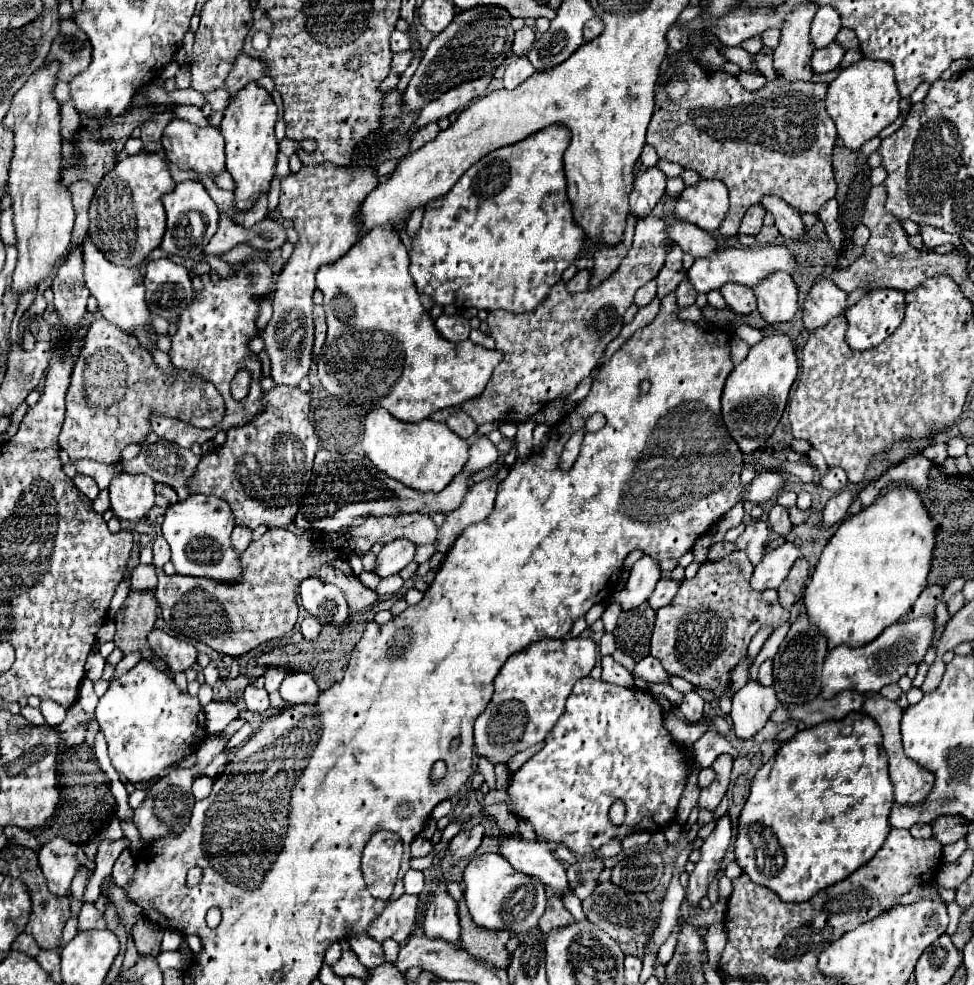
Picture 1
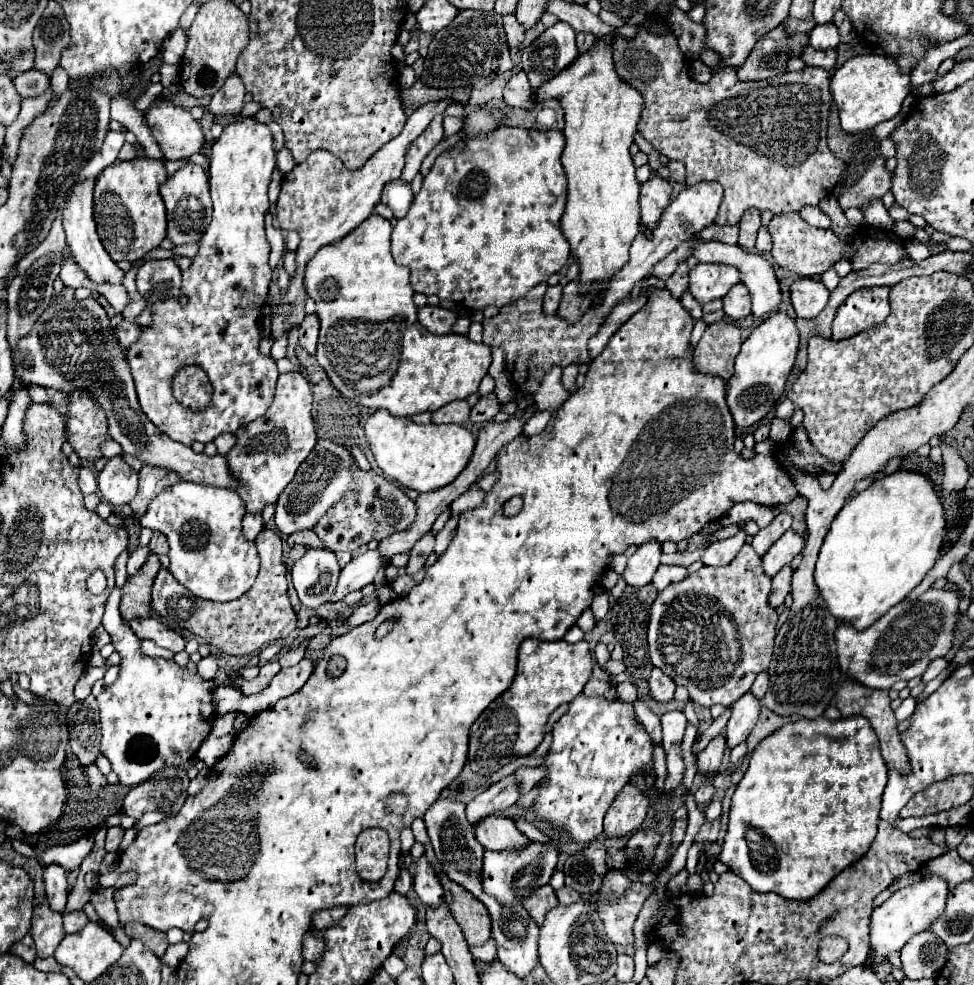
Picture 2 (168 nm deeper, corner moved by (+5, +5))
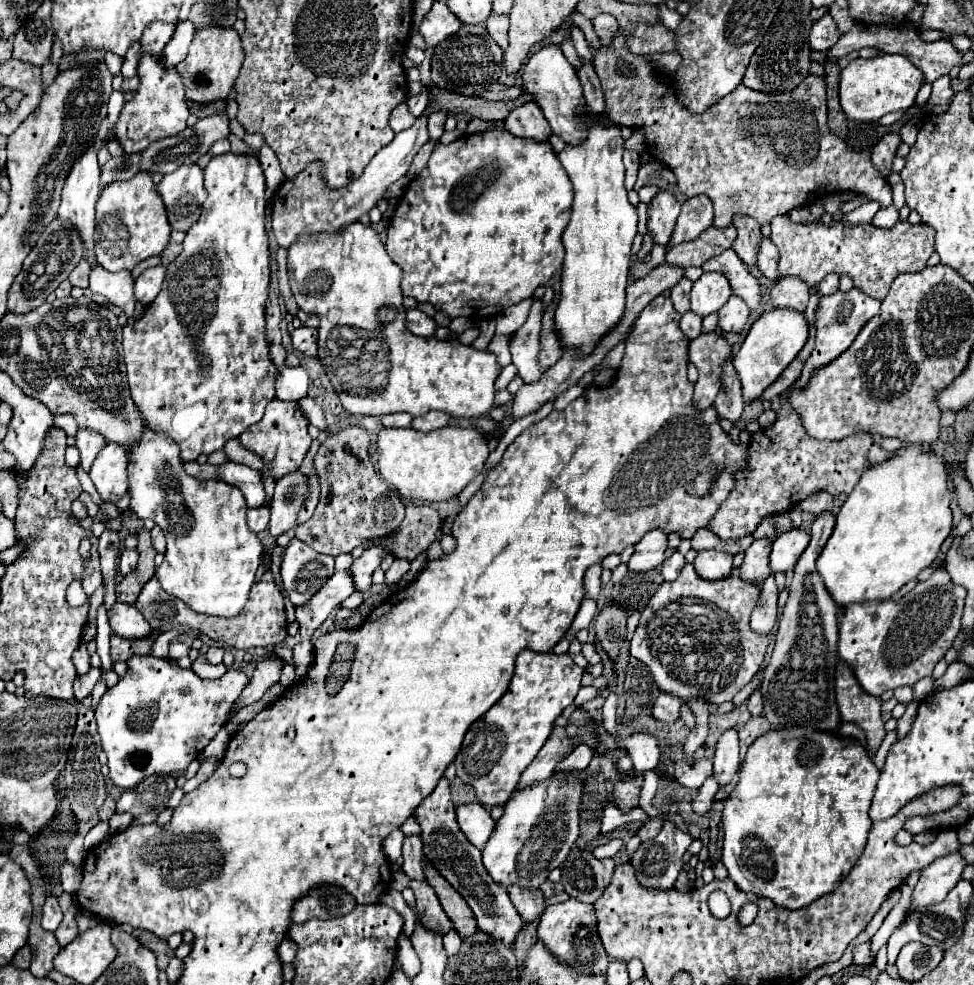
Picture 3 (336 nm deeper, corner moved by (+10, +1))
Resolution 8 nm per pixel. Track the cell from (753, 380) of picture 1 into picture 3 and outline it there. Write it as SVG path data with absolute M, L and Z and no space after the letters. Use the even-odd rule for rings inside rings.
M775 308L765 312L751 326L745 342L733 358L733 366L739 374L743 388L743 402L751 404L781 376L781 372L793 362L799 350L805 346L809 326L805 324L805 316L801 312L793 312L793 308Z

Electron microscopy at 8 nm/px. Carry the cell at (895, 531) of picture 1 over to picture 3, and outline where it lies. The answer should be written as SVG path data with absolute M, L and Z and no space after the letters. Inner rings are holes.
M915 444L911 448L901 448L895 458L873 464L841 506L833 534L817 558L817 572L821 574L833 600L843 608L849 604L883 602L889 600L909 580L917 578L923 568L933 564L941 544L951 532L949 502L951 496L949 484L945 480L945 460L941 456L933 452L925 454Z

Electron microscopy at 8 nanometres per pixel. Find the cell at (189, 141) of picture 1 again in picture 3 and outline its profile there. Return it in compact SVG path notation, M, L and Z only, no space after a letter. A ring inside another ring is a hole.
M143 54L137 74L141 78L141 84L135 92L135 98L125 102L121 116L119 116L117 132L115 132L115 138L119 140L119 144L123 146L123 150L127 154L143 152L153 142L181 134L187 128L185 120L189 116L189 108L185 104L183 80L181 80L181 76L177 76L175 68L165 68L159 62L159 58L155 58L151 54Z

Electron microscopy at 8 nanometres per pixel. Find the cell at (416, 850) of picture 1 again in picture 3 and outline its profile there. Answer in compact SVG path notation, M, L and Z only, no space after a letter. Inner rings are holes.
M393 830L393 832L385 838L383 848L385 848L385 856L387 856L387 860L389 860L389 862L395 862L397 858L401 858L403 840L405 840L405 836L403 836L403 832L401 832L401 830Z

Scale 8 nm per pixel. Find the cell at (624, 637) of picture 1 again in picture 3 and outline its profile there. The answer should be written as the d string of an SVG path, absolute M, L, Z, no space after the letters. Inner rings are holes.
M653 568L653 572L647 574L627 574L619 584L611 588L609 598L619 604L629 614L645 610L649 598L657 592L657 588L663 584L659 568Z

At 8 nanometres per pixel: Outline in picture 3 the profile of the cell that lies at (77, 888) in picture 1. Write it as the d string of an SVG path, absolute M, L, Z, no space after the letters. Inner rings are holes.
M107 822L97 824L95 828L91 828L91 830L87 832L87 836L85 836L85 848L97 846L97 844L103 842L107 836L109 836L109 824L107 824Z

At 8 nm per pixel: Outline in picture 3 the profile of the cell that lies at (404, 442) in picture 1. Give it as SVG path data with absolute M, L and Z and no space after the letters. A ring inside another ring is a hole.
M447 426L421 434L413 428L387 428L377 432L379 474L385 482L395 486L403 498L419 502L441 502L455 498L477 474L489 456L487 440L481 432Z

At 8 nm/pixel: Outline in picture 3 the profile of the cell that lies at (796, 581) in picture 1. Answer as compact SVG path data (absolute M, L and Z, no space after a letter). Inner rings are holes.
M771 574L761 584L759 602L751 614L751 628L755 632L769 634L773 630L775 620L777 620L777 596L779 596L779 590L775 584L775 576Z

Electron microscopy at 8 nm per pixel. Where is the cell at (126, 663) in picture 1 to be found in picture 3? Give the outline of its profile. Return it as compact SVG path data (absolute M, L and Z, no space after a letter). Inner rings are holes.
M169 630L169 632L163 632L157 640L155 640L155 644L153 644L153 652L151 652L151 656L155 656L155 658L169 658L169 642L175 638L175 636L179 636L183 631L180 630Z

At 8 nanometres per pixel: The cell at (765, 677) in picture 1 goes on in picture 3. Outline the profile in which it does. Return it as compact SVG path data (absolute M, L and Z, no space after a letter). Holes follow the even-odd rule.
M755 690L755 692L751 694L751 698L747 700L747 710L749 710L753 716L757 716L757 714L763 712L763 700L761 700L761 692L759 692L759 690Z

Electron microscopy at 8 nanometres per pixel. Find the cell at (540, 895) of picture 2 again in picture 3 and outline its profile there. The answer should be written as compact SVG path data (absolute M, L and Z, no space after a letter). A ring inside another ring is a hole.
M513 886L513 888L507 888L507 892L513 900L513 906L517 908L517 912L521 914L521 918L525 922L533 922L543 914L545 898L543 898L543 892L539 888Z

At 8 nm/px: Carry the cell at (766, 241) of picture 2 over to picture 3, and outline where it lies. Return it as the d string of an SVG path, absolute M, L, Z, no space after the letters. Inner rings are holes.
M763 238L757 252L757 266L763 272L763 276L767 276L769 280L777 280L777 260L779 260L777 248L769 238Z

